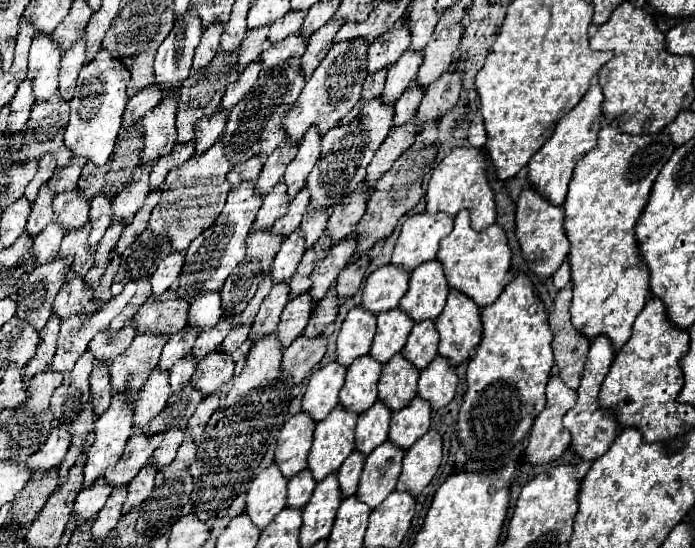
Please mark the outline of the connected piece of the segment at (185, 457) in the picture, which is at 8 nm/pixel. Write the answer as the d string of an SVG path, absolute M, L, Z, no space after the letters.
M186 436L184 438L184 444L180 446L176 458L172 462L196 462L196 444L194 444L194 438Z

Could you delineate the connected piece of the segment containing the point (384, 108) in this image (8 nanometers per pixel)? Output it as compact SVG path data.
M374 98L362 106L360 114L352 122L336 126L324 134L322 154L306 182L314 206L332 206L340 202L344 196L348 196L348 192L352 192L360 184L360 180L366 178L366 168L374 158L374 152L380 148L392 128L392 118L394 106L386 104L382 98Z

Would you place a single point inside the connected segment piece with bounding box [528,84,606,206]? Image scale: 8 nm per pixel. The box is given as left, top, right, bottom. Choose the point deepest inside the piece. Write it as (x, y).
(550, 169)

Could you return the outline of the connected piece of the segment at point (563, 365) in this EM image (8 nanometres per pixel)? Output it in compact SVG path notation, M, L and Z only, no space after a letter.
M568 284L564 290L556 294L554 310L548 316L548 324L554 334L552 350L556 356L558 376L566 382L568 388L578 390L590 342L584 336L580 336L580 332L570 322L568 312L570 300L572 300L572 284Z

